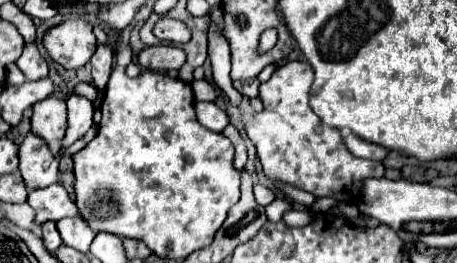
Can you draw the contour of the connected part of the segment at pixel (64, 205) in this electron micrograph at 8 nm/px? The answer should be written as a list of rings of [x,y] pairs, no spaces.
[[[52,184],[48,188],[32,190],[28,194],[28,204],[36,212],[36,226],[42,226],[50,220],[60,220],[66,216],[78,216],[78,206],[68,198],[68,192],[62,192],[62,184]]]

